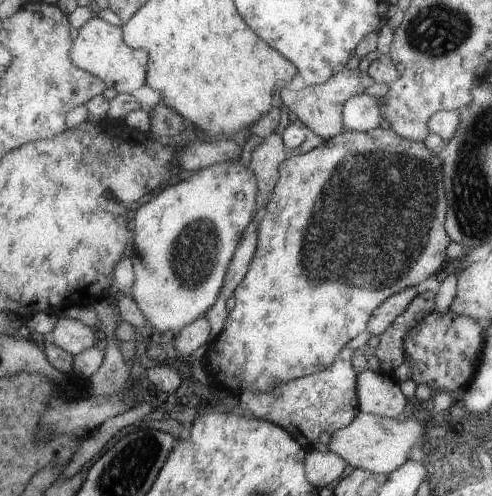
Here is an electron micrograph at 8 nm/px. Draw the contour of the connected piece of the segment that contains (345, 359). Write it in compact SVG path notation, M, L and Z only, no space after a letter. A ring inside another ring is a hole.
M342 348L327 368L312 375L273 385L266 392L243 391L235 397L239 411L249 411L251 417L271 421L289 432L305 451L311 451L321 432L329 435L351 423L356 415L355 372L351 368L351 350Z

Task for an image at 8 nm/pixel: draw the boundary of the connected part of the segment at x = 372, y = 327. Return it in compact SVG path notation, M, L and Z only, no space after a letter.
M429 284L413 285L405 287L403 291L393 293L388 296L375 311L372 312L368 323L365 325L366 331L370 335L378 335L385 330L386 326L391 324L391 321L403 312L404 306L412 299L423 292L425 288L429 288Z

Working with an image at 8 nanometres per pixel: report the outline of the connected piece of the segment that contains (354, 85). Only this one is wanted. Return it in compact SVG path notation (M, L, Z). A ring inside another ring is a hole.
M343 68L331 75L325 82L316 85L306 85L305 88L297 91L283 87L280 98L290 112L295 114L297 120L326 141L343 131L341 128L341 106L343 103L351 96L363 93L363 90L373 83L374 80L366 72Z

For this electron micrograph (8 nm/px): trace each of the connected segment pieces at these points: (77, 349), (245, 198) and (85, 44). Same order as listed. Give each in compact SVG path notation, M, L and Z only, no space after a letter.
M60 318L52 334L56 346L74 357L95 344L95 332L93 327L86 326L79 320Z
M215 163L208 167L199 169L197 174L191 172L191 178L185 180L185 182L179 182L179 184L167 186L164 190L161 190L157 196L153 196L147 204L143 204L137 214L135 214L135 220L133 220L133 252L130 257L132 262L132 271L134 273L131 284L130 297L135 301L137 308L143 314L145 320L158 331L178 331L187 324L193 322L195 319L203 316L204 312L216 302L216 296L220 292L220 288L223 286L224 276L227 274L228 264L232 260L232 256L235 254L237 243L240 242L240 236L243 235L245 227L252 222L255 212L255 200L257 192L256 177L253 176L252 171L247 166L242 168L237 163Z
M94 16L80 28L79 36L70 50L71 60L83 70L94 74L115 88L118 93L130 93L144 84L147 74L148 52L129 48L123 41L123 29Z

